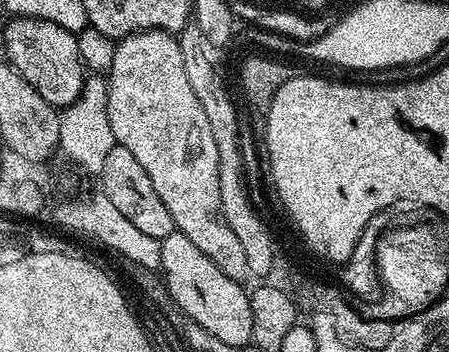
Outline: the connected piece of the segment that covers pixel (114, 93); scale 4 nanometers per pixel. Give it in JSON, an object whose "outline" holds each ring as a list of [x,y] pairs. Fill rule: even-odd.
{"outline":[[[140,30],[134,34],[128,34],[127,37],[120,39],[115,45],[115,60],[111,60],[111,68],[107,72],[107,81],[109,83],[107,120],[111,120],[111,132],[115,136],[117,145],[127,148],[127,152],[131,152],[131,156],[135,156],[135,160],[139,160],[139,164],[143,164],[143,172],[147,172],[155,192],[159,192],[159,200],[163,200],[163,204],[167,204],[167,212],[171,212],[174,227],[181,230],[183,236],[187,236],[187,240],[191,240],[191,244],[195,244],[195,248],[199,248],[211,261],[219,264],[219,269],[222,272],[227,272],[227,276],[231,276],[231,280],[244,283],[250,277],[247,268],[247,256],[243,253],[243,247],[239,245],[235,232],[231,232],[231,228],[221,211],[221,201],[219,200],[219,151],[215,149],[215,136],[211,136],[211,124],[207,124],[207,116],[203,112],[203,107],[199,105],[199,99],[196,98],[194,90],[191,89],[191,84],[187,84],[187,68],[183,64],[180,41],[167,30]]]}

